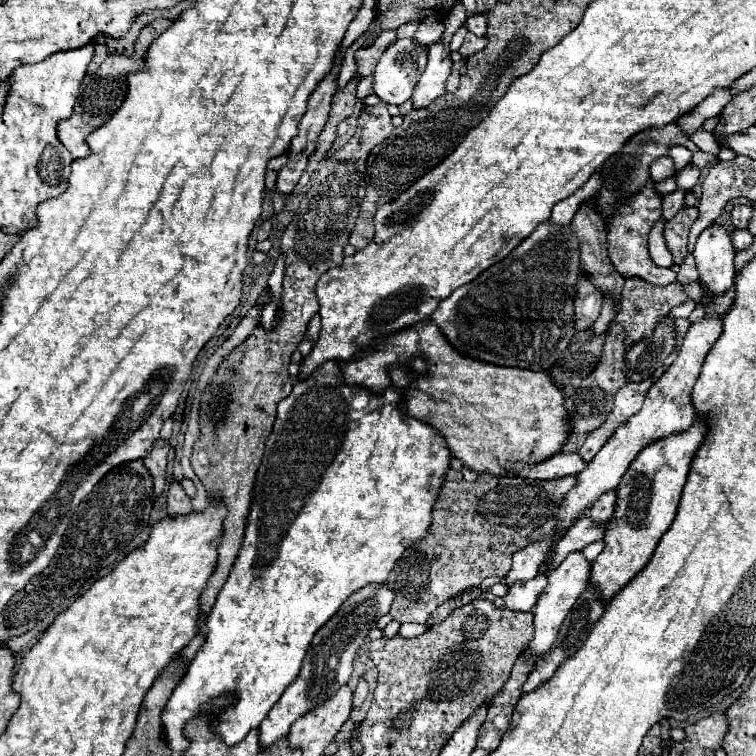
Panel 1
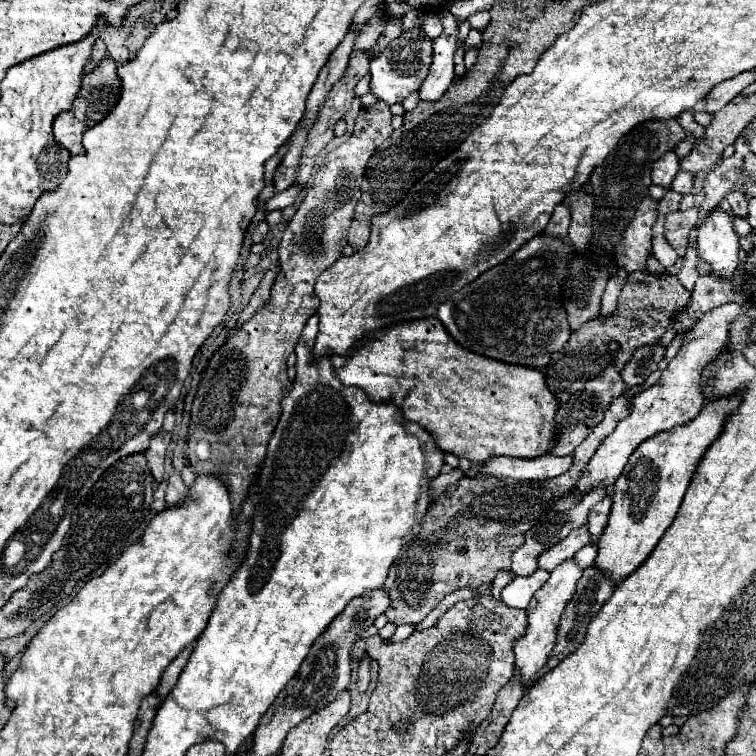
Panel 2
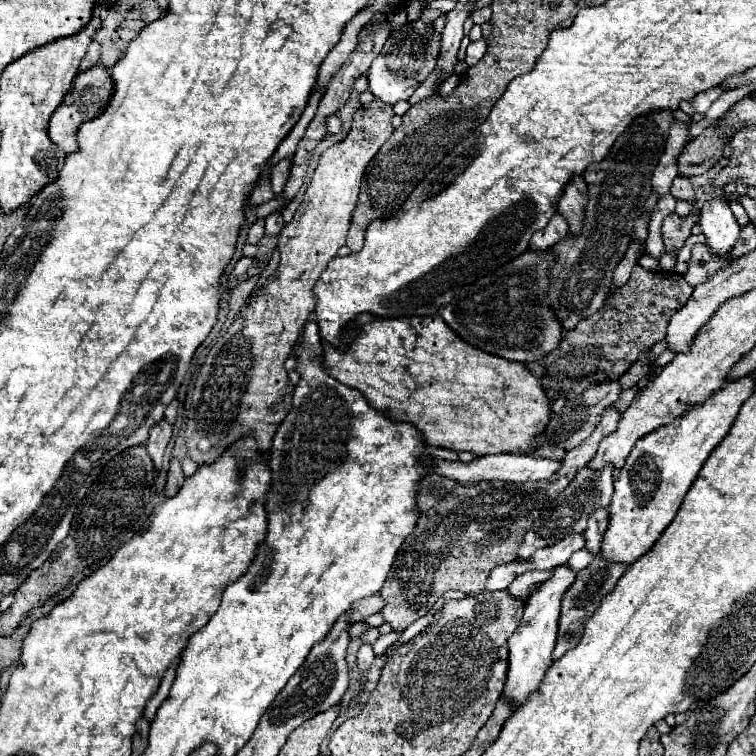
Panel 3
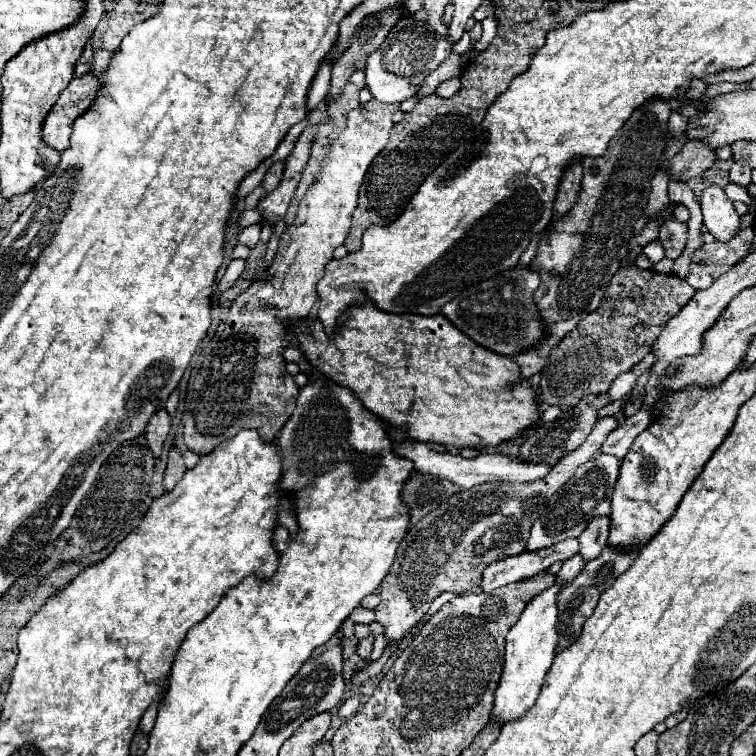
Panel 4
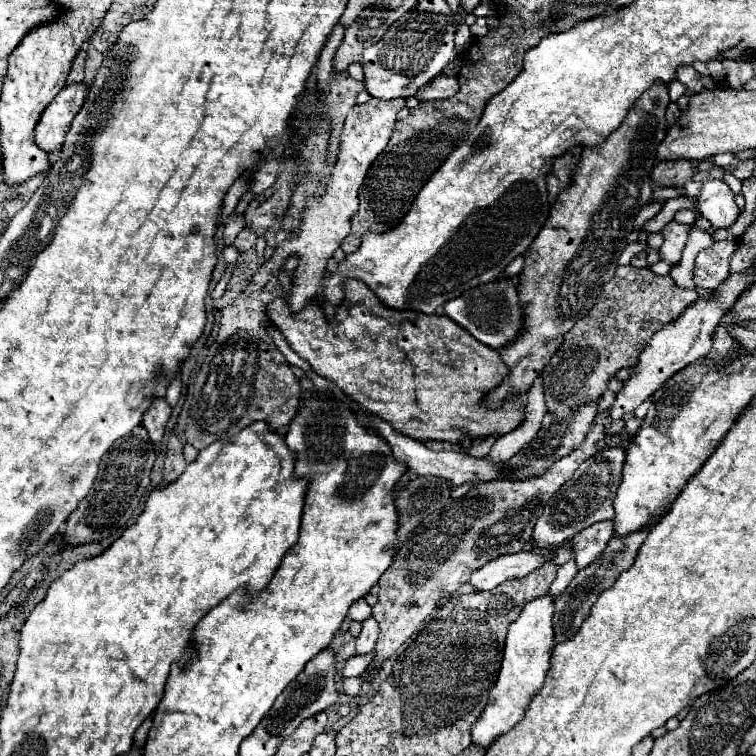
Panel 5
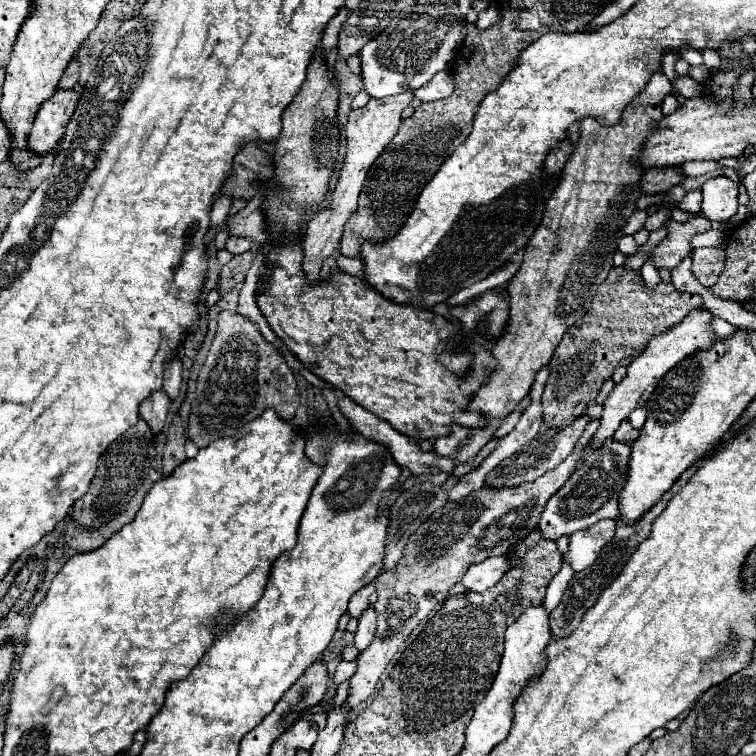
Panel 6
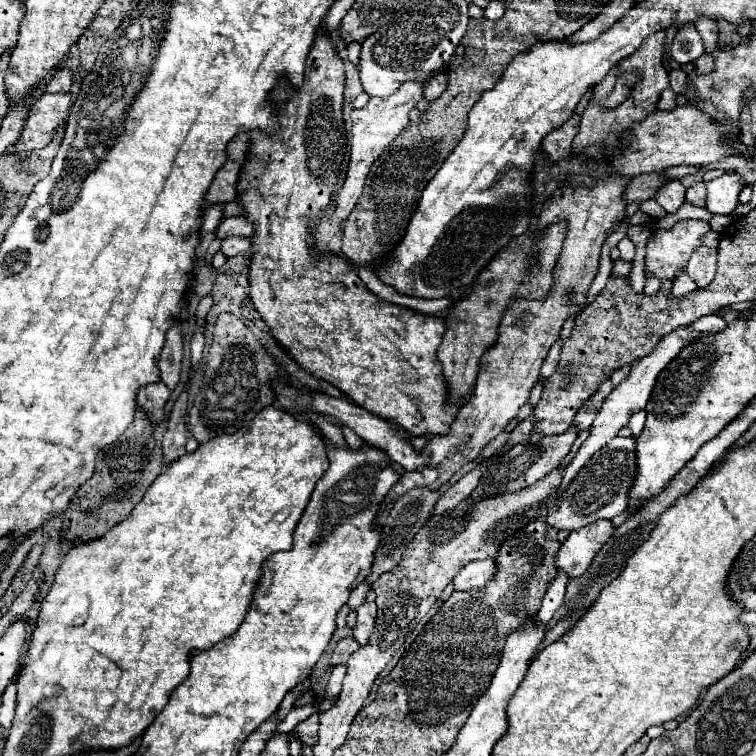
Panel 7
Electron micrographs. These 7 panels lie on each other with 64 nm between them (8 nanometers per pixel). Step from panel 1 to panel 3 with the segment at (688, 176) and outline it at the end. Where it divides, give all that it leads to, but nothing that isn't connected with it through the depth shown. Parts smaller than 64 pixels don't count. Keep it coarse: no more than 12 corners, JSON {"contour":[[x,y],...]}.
{"contour":[[684,176],[672,182],[676,200],[690,202],[696,208],[694,188]]}

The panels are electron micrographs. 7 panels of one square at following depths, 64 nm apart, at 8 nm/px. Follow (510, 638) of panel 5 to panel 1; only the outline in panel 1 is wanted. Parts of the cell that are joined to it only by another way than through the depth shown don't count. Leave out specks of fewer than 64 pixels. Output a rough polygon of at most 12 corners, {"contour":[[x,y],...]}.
{"contour":[[572,552],[548,574],[532,608],[534,638],[524,648],[538,662],[582,594],[590,564]]}

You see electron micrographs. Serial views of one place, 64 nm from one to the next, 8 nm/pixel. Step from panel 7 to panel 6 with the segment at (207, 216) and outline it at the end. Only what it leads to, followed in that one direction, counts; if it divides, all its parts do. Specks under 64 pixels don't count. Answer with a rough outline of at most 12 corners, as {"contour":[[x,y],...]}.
{"contour":[[218,196],[210,210],[210,226],[220,228],[232,200]]}

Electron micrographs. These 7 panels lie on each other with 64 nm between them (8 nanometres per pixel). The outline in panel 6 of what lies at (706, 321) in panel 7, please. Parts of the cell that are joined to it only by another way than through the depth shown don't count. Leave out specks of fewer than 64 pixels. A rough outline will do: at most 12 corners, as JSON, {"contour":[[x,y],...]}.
{"contour":[[712,318],[710,330],[716,336],[732,336],[736,326],[726,320]]}

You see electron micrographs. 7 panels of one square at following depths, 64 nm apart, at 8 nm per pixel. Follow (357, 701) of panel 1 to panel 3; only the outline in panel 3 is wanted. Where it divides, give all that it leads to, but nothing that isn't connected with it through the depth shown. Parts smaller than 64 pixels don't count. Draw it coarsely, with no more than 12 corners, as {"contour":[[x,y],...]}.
{"contour":[[362,644],[356,662],[366,672],[372,660],[372,646]]}

